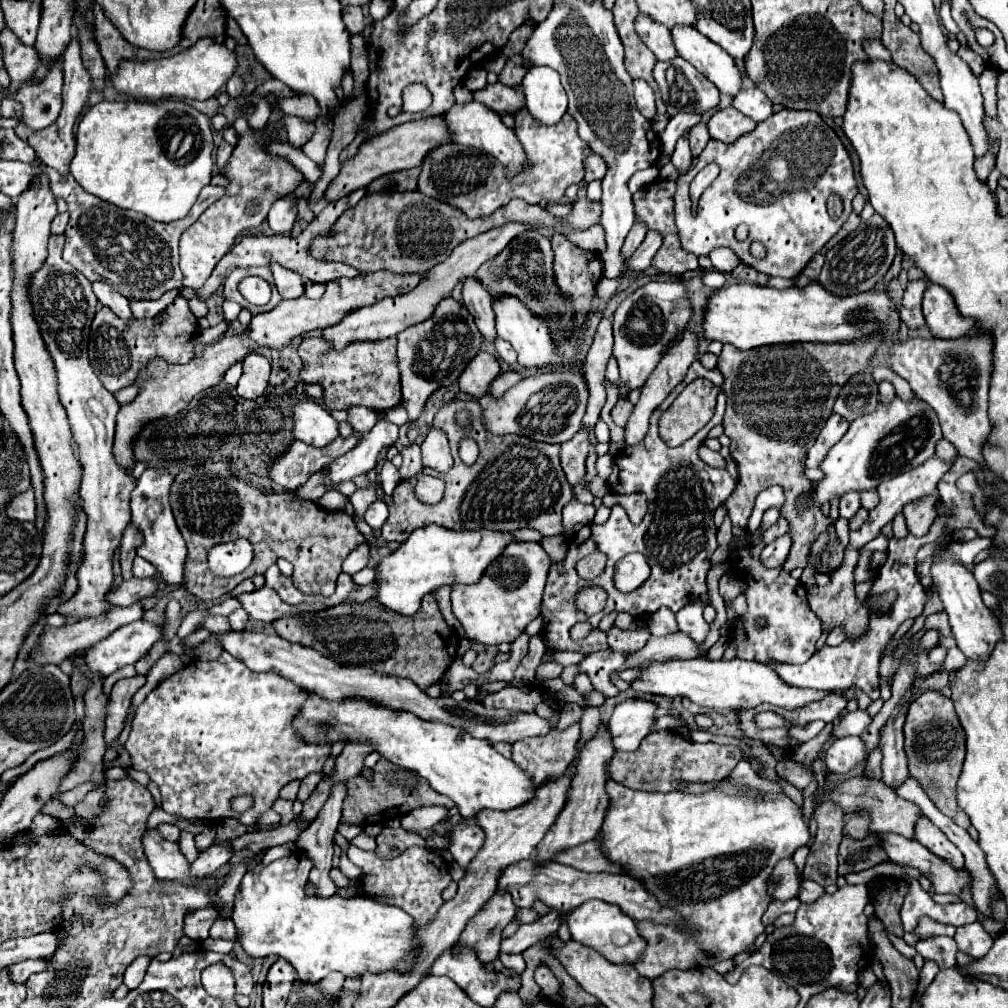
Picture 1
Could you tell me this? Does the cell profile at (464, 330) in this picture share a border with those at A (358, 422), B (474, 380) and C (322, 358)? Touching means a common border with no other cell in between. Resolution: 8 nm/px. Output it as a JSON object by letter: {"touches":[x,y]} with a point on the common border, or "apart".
{"A":"apart","B":{"touches":[467,365]},"C":{"touches":[398,370]}}

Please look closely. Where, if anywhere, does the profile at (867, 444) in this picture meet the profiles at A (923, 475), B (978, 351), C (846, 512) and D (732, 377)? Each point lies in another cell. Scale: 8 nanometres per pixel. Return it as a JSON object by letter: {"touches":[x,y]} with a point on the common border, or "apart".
{"A":{"touches":[904,471]},"B":{"touches":[936,414]},"C":{"touches":[849,492]},"D":{"touches":[801,495]}}

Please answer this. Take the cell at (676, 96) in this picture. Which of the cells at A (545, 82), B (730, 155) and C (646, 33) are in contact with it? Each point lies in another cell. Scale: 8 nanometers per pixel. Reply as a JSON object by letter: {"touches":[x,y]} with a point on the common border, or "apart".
{"A":"apart","B":"apart","C":{"touches":[667,59]}}

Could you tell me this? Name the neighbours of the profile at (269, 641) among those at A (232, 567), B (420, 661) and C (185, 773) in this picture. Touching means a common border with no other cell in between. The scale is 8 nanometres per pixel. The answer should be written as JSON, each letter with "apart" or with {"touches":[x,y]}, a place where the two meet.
{"A":"apart","B":{"touches":[347,664]},"C":{"touches":[262,671]}}

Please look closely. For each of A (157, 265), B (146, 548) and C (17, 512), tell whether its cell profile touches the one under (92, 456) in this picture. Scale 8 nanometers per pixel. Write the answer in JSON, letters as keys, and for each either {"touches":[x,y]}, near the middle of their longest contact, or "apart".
{"A":{"touches":[70,263]},"B":{"touches":[129,501]},"C":"apart"}

